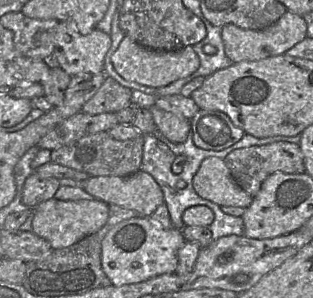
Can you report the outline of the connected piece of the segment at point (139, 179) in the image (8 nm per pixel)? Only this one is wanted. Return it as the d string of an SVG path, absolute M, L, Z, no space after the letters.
M142 170L124 177L89 177L82 183L83 189L95 199L138 211L145 216L151 216L165 203L159 184Z

